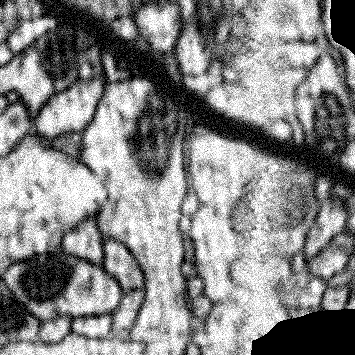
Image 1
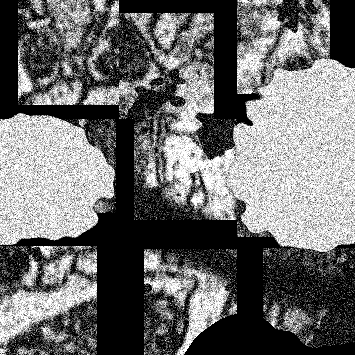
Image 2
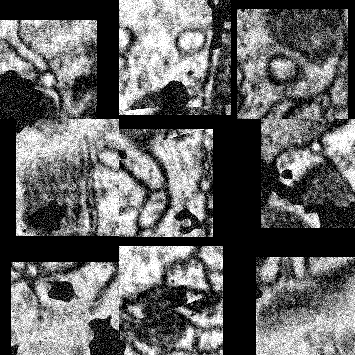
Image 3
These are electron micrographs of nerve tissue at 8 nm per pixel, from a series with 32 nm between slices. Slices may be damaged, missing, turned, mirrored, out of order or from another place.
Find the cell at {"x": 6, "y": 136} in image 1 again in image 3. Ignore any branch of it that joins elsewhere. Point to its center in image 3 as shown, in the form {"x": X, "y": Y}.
{"x": 18, "y": 303}

